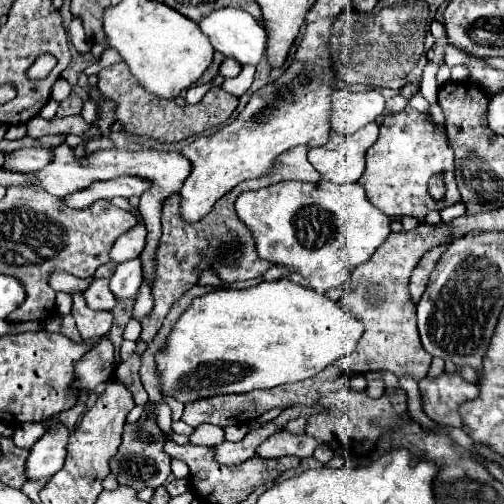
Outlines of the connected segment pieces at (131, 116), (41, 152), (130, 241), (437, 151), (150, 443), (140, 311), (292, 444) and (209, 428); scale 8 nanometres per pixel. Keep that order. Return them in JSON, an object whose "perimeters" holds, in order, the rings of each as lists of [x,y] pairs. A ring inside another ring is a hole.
{"perimeters":[[[[105,68],[99,72],[99,92],[105,100],[113,100],[115,102],[115,116],[117,116],[117,124],[123,126],[123,134],[131,134],[131,136],[145,136],[145,138],[153,138],[157,142],[179,142],[197,134],[203,134],[207,130],[213,130],[221,124],[225,124],[233,110],[237,108],[237,102],[233,94],[225,92],[221,86],[215,86],[207,92],[207,96],[193,106],[179,106],[175,102],[169,100],[161,100],[155,98],[153,94],[149,94],[145,88],[139,86],[139,82],[129,74],[129,68]]],[[[45,146],[15,150],[11,154],[5,154],[3,168],[5,170],[13,170],[13,172],[41,170],[41,166],[47,166],[49,158],[53,158],[53,150],[55,148],[45,148]]],[[[143,222],[135,224],[133,230],[121,234],[115,244],[111,246],[111,252],[109,252],[109,258],[113,262],[125,262],[125,260],[131,260],[131,258],[137,258],[143,248],[145,248],[145,236],[147,236],[147,228]]],[[[407,108],[391,118],[385,118],[379,130],[377,142],[367,150],[367,166],[359,184],[365,188],[367,198],[387,216],[405,216],[411,214],[419,220],[425,220],[429,210],[437,210],[435,202],[447,202],[445,206],[461,200],[455,174],[453,174],[453,152],[447,146],[445,134],[435,130],[431,116],[421,114],[413,108]],[[441,174],[445,184],[445,196],[433,200],[429,196],[429,176]]],[[[147,418],[147,422],[141,428],[137,426],[137,422],[125,424],[123,442],[119,446],[117,456],[113,456],[111,460],[111,472],[117,474],[117,482],[133,486],[137,490],[141,490],[143,486],[151,486],[151,488],[163,486],[167,476],[171,474],[171,458],[169,454],[165,454],[163,444],[165,444],[165,434],[159,430],[155,420]]],[[[144,277],[143,284],[139,290],[139,294],[136,296],[136,302],[133,308],[132,316],[136,319],[141,319],[147,316],[153,308],[153,298],[151,289],[147,284],[147,280]]],[[[281,430],[273,436],[269,436],[259,448],[257,456],[261,458],[281,458],[281,456],[313,456],[315,448],[323,442],[317,442],[317,438],[309,434],[289,434],[287,430]]],[[[201,424],[193,430],[193,434],[189,436],[189,442],[193,444],[203,444],[203,446],[217,446],[225,440],[223,428],[213,426],[213,424]]]]}

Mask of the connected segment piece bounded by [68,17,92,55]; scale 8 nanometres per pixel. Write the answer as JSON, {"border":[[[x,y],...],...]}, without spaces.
{"border":[[[73,17],[68,28],[69,38],[80,54],[85,54],[91,50],[92,44],[85,43],[87,40],[82,22],[77,17]]]}

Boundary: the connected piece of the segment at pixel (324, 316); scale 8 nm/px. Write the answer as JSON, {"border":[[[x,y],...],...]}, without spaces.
{"border":[[[291,280],[261,282],[245,290],[215,290],[193,300],[193,304],[177,320],[165,348],[155,354],[161,390],[185,404],[217,394],[243,394],[257,388],[301,382],[313,378],[325,366],[353,352],[363,336],[363,330],[365,324],[355,314],[343,310],[341,302]]]}

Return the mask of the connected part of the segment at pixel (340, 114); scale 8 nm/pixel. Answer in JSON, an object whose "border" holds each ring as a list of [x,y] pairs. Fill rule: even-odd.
{"border":[[[341,88],[333,94],[333,118],[331,126],[343,136],[355,134],[369,122],[375,122],[385,110],[385,98],[377,90],[351,92]]]}

